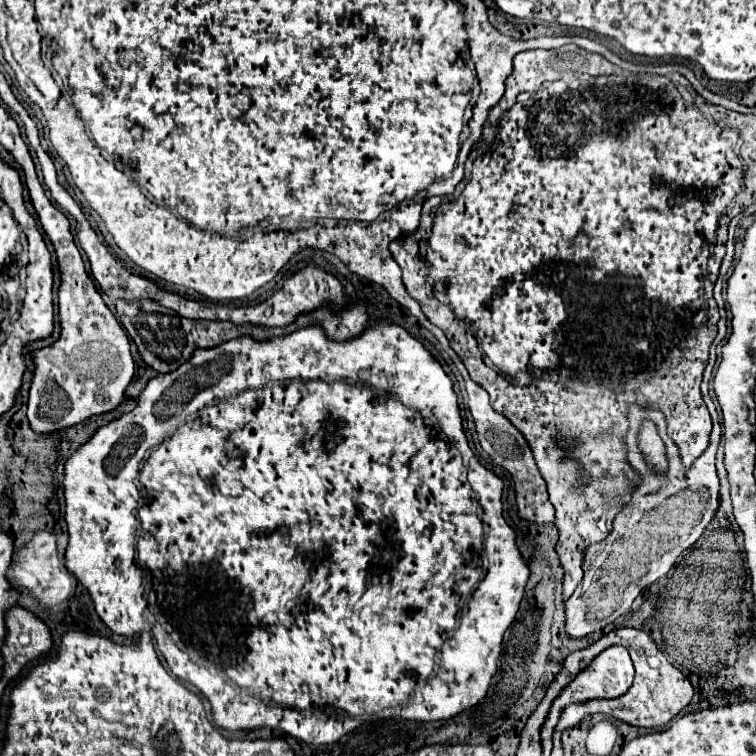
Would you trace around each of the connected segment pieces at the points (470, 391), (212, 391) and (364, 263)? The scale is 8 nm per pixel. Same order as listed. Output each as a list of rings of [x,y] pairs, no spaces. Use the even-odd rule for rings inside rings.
[[[451,349],[449,351],[449,357],[451,361],[457,365],[457,369],[461,371],[463,379],[465,379],[465,385],[467,385],[467,395],[469,395],[469,409],[471,409],[471,415],[473,415],[473,421],[475,421],[475,429],[477,429],[477,437],[479,437],[479,443],[481,447],[485,449],[485,453],[495,459],[501,467],[505,467],[511,477],[515,479],[515,493],[517,493],[517,513],[521,519],[529,521],[529,523],[535,523],[535,525],[547,525],[553,521],[553,515],[555,515],[555,509],[553,505],[549,503],[549,497],[547,497],[547,485],[535,465],[535,459],[531,455],[531,449],[527,445],[527,441],[523,439],[523,435],[511,425],[511,421],[507,417],[503,417],[501,413],[497,413],[491,403],[489,403],[489,395],[477,385],[471,381],[465,365],[459,365],[461,359],[455,361],[457,353]]]
[[[381,321],[381,323],[373,323],[373,325],[371,325],[371,327],[367,327],[367,329],[365,329],[365,331],[363,331],[363,333],[361,333],[361,335],[359,335],[359,337],[357,337],[357,339],[353,339],[353,341],[343,341],[343,343],[337,343],[337,341],[329,341],[329,339],[327,339],[327,335],[325,335],[325,331],[323,331],[323,329],[321,329],[321,327],[307,327],[307,329],[299,329],[299,331],[295,331],[295,333],[293,333],[293,335],[287,335],[287,337],[281,337],[281,339],[271,339],[271,341],[253,341],[253,339],[251,339],[251,337],[241,337],[241,338],[239,338],[239,339],[233,339],[233,340],[231,340],[231,341],[229,341],[229,342],[226,342],[226,343],[223,343],[223,345],[217,345],[217,347],[215,347],[215,349],[205,349],[205,351],[201,351],[201,349],[197,349],[197,351],[195,351],[195,353],[193,353],[193,357],[191,357],[191,361],[187,361],[187,365],[181,365],[181,367],[179,367],[179,369],[177,369],[177,371],[175,371],[175,373],[167,373],[167,375],[157,375],[157,377],[155,377],[155,379],[151,379],[151,381],[149,381],[149,383],[147,383],[147,387],[145,387],[145,389],[143,389],[143,393],[141,393],[141,397],[139,397],[139,405],[137,405],[137,407],[139,407],[139,411],[137,411],[137,413],[135,413],[135,415],[131,415],[131,413],[125,413],[125,415],[123,415],[123,417],[121,417],[121,419],[117,419],[117,421],[111,421],[111,423],[107,423],[107,425],[105,425],[105,427],[101,427],[101,429],[99,429],[99,431],[97,431],[97,433],[95,433],[95,435],[93,435],[93,437],[91,437],[91,439],[89,439],[89,441],[87,441],[87,443],[85,443],[85,445],[81,445],[81,447],[79,447],[79,449],[77,449],[77,451],[75,451],[75,453],[73,453],[73,455],[71,455],[71,457],[69,457],[69,459],[67,459],[67,463],[65,463],[65,481],[63,481],[63,485],[65,485],[65,499],[67,499],[67,509],[65,509],[65,521],[67,521],[67,533],[69,533],[69,543],[67,543],[67,551],[65,551],[65,567],[67,567],[67,571],[69,571],[69,573],[71,573],[71,575],[73,575],[73,577],[75,577],[75,579],[77,579],[77,581],[79,581],[79,583],[83,583],[83,585],[85,585],[85,589],[87,589],[87,591],[89,591],[89,595],[91,595],[91,599],[93,599],[93,603],[95,603],[95,611],[97,611],[97,615],[99,615],[99,617],[101,617],[101,621],[103,621],[103,623],[105,623],[105,625],[107,625],[107,627],[109,627],[109,629],[111,629],[111,631],[113,631],[113,633],[117,633],[117,635],[125,635],[125,637],[139,637],[139,633],[141,633],[141,631],[143,631],[143,629],[145,629],[145,627],[149,627],[149,631],[151,631],[151,635],[153,635],[153,639],[155,639],[155,643],[157,643],[157,647],[159,647],[159,651],[161,651],[161,653],[163,653],[163,657],[165,657],[165,661],[167,661],[167,665],[169,665],[169,669],[171,669],[171,673],[173,673],[173,675],[175,675],[175,677],[179,677],[179,679],[181,679],[181,681],[189,681],[189,683],[191,683],[191,685],[195,685],[195,687],[197,687],[197,689],[199,689],[199,691],[201,691],[201,693],[203,693],[203,695],[205,695],[205,697],[207,697],[207,699],[209,699],[209,703],[211,703],[211,707],[213,707],[213,717],[215,717],[215,723],[217,723],[217,725],[219,725],[219,727],[223,727],[223,729],[229,729],[229,731],[243,731],[243,729],[253,729],[253,727],[263,727],[263,725],[267,725],[267,727],[271,727],[271,729],[283,729],[283,731],[285,731],[285,733],[289,733],[289,735],[291,735],[291,737],[295,737],[295,739],[301,739],[301,741],[305,741],[305,743],[313,743],[313,745],[327,745],[327,743],[335,743],[335,741],[339,741],[339,739],[341,739],[341,737],[343,737],[343,735],[345,735],[345,733],[349,733],[349,731],[353,731],[353,729],[357,729],[357,727],[359,727],[359,725],[363,725],[363,721],[369,721],[369,719],[371,719],[371,715],[377,715],[377,713],[381,713],[381,711],[385,711],[385,709],[391,709],[391,707],[393,707],[393,709],[395,709],[395,711],[397,711],[397,715],[399,715],[399,717],[403,717],[403,719],[415,719],[415,721],[437,721],[437,719],[451,719],[451,717],[455,717],[455,715],[457,715],[457,713],[461,713],[461,711],[463,711],[463,709],[469,709],[469,707],[473,707],[473,705],[477,705],[477,703],[479,703],[479,701],[481,701],[481,699],[483,699],[483,697],[485,697],[485,693],[487,693],[487,689],[489,689],[489,685],[491,685],[491,677],[493,677],[493,675],[495,675],[495,671],[497,671],[497,659],[499,659],[499,653],[501,653],[501,641],[503,641],[503,633],[505,633],[505,631],[507,631],[507,627],[509,627],[509,625],[511,625],[511,623],[513,623],[513,619],[515,619],[515,615],[517,615],[517,611],[519,611],[519,603],[521,603],[521,597],[523,597],[523,589],[525,589],[525,583],[527,583],[527,579],[529,579],[529,567],[527,567],[527,561],[523,561],[523,557],[521,557],[521,553],[519,553],[519,549],[517,549],[517,545],[515,545],[515,533],[513,533],[513,529],[511,529],[511,527],[509,527],[509,525],[507,525],[507,523],[505,523],[505,519],[503,519],[503,513],[501,513],[501,493],[503,493],[503,481],[501,481],[501,479],[499,479],[499,477],[497,477],[497,475],[493,475],[493,473],[491,473],[491,471],[489,471],[489,469],[485,469],[485,467],[483,467],[483,465],[481,465],[481,463],[479,463],[479,460],[478,460],[478,459],[477,459],[477,457],[476,457],[476,456],[475,456],[475,455],[473,455],[473,451],[472,451],[472,449],[471,449],[471,448],[470,448],[470,446],[469,446],[469,443],[468,443],[468,440],[467,440],[467,437],[466,437],[466,434],[465,434],[465,431],[464,431],[464,429],[463,429],[463,425],[462,425],[462,418],[461,418],[461,417],[459,417],[459,407],[457,407],[457,397],[455,397],[455,393],[453,393],[453,383],[451,383],[451,379],[449,379],[449,377],[447,377],[447,375],[445,375],[445,371],[443,371],[443,367],[441,367],[441,365],[439,365],[439,363],[437,363],[437,361],[435,361],[435,359],[433,359],[433,355],[431,355],[431,353],[429,353],[429,351],[427,351],[427,349],[425,349],[425,347],[423,347],[423,345],[421,345],[421,343],[419,343],[419,341],[417,341],[417,339],[413,339],[413,337],[411,337],[411,335],[409,335],[409,333],[407,333],[407,331],[405,331],[405,329],[403,329],[403,327],[399,327],[399,325],[393,325],[393,323],[389,323],[389,321]],[[337,379],[343,379],[343,381],[345,381],[345,379],[349,379],[349,381],[353,381],[353,383],[363,383],[363,385],[365,385],[365,387],[363,387],[363,385],[351,385],[351,383],[349,383],[349,381],[345,381],[345,383],[341,383],[341,381],[337,381]],[[303,383],[307,383],[307,385],[315,385],[315,393],[311,393],[311,391],[309,391],[309,389],[307,389],[307,385],[303,385]],[[191,413],[195,413],[195,420],[190,420],[190,421],[188,421],[188,422],[186,422],[186,423],[184,423],[184,424],[183,424],[183,421],[187,421],[187,417],[191,417]],[[149,449],[155,449],[155,451],[151,451],[151,455],[149,455],[149,457],[147,457],[147,459],[145,459],[145,461],[143,461],[143,457],[145,457],[145,453],[147,453],[147,451],[149,451]]]
[[[407,203],[407,205],[403,205],[403,209],[387,213],[385,221],[375,221],[375,225],[369,225],[367,233],[361,227],[345,227],[345,231],[341,227],[335,227],[335,229],[331,229],[331,233],[325,231],[327,233],[325,235],[325,251],[335,253],[335,257],[339,257],[349,267],[351,273],[381,285],[401,307],[405,307],[417,319],[421,319],[425,315],[419,309],[419,303],[405,291],[405,287],[401,283],[399,265],[391,263],[391,253],[389,253],[387,245],[399,237],[407,237],[407,235],[415,233],[419,227],[419,217],[421,217],[421,203]]]

